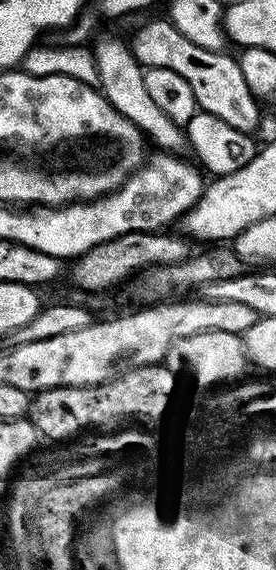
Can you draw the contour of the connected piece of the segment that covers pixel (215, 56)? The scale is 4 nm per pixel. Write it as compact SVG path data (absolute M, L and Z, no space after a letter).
M162 18L162 28L158 28L158 36L154 36L150 44L146 44L146 56L142 56L138 63L147 69L167 68L180 74L180 78L184 78L184 82L192 86L192 94L201 111L228 122L228 126L236 126L236 130L253 133L258 124L259 101L248 90L248 82L242 80L237 59L233 55L230 57L225 54L222 50L214 51L196 46L196 42L189 40L169 19Z

